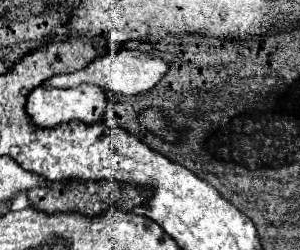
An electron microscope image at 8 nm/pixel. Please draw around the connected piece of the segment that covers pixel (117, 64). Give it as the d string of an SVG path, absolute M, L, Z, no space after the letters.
M121 49L119 53L107 53L99 59L95 59L89 67L75 71L75 73L67 73L67 75L55 75L49 81L43 83L43 87L77 87L83 83L91 83L91 85L99 85L105 91L113 91L119 95L139 95L149 91L151 87L155 87L163 75L169 71L169 63L161 57L151 57L147 53L141 51L129 51L129 49Z

